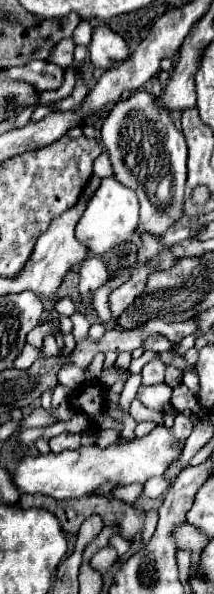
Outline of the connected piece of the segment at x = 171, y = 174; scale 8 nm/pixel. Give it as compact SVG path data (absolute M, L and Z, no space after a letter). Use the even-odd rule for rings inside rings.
M136 91L120 101L102 125L102 145L110 153L114 179L130 189L136 189L140 199L138 235L152 233L162 237L184 211L186 185L186 139L174 127L170 115L156 105L156 99L146 91Z

